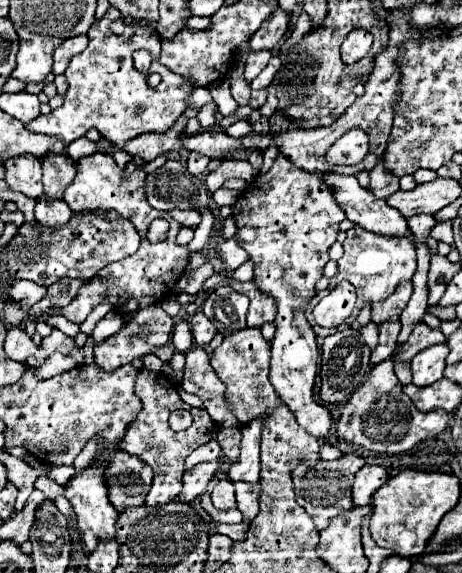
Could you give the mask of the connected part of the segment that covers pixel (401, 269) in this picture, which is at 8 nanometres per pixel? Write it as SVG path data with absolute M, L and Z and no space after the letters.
M354 226L352 230L346 232L344 256L338 260L338 274L336 274L334 278L331 278L326 290L318 291L318 294L310 300L310 304L308 304L308 308L306 308L306 318L308 318L308 322L312 324L316 336L322 336L322 338L324 338L324 336L332 334L332 330L320 328L320 326L314 322L312 308L322 300L322 296L328 295L340 280L348 280L350 284L354 284L356 294L358 294L356 308L354 308L352 316L346 320L346 326L348 326L348 324L352 324L352 322L356 320L360 308L362 308L366 302L386 300L386 298L396 290L396 286L398 286L402 280L410 280L410 278L414 276L414 270L416 270L416 246L412 244L412 240L392 240L392 238L388 238L388 236L376 236L376 234L368 232L368 230L362 230L360 226Z

